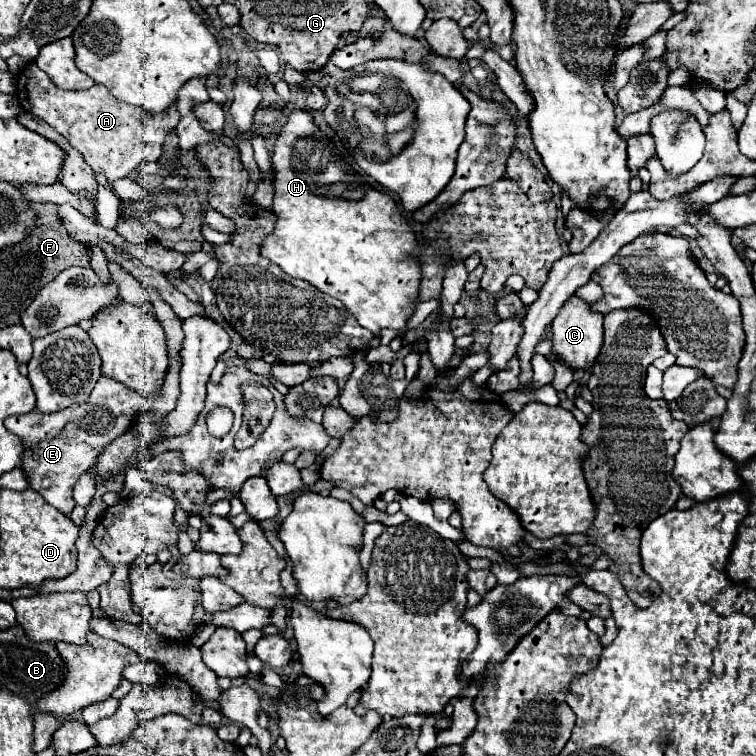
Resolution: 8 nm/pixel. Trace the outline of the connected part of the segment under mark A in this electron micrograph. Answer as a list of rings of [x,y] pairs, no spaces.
[[[30,64],[29,69],[19,73],[19,77],[17,77],[17,99],[19,99],[19,103],[25,111],[43,119],[53,129],[57,129],[61,135],[65,135],[69,139],[69,143],[83,155],[85,163],[93,171],[103,173],[107,177],[107,181],[111,181],[111,183],[127,177],[145,159],[157,161],[159,155],[163,153],[163,139],[179,123],[179,111],[177,111],[175,105],[171,105],[167,111],[151,113],[143,107],[127,105],[127,103],[113,99],[113,95],[109,95],[109,91],[101,85],[93,85],[91,89],[85,89],[85,91],[63,91],[57,85],[53,85],[51,79],[47,77],[47,73],[39,69],[36,64]]]

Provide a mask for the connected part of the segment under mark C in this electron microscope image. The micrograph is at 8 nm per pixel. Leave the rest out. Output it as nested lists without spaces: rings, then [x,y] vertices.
[[[569,297],[551,323],[553,329],[553,357],[563,361],[569,369],[589,371],[603,347],[603,315],[589,311],[589,305],[579,297]]]

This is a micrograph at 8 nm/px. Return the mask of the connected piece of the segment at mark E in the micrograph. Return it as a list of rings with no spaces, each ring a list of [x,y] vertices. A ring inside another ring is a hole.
[[[103,375],[93,387],[85,405],[73,405],[55,413],[41,413],[33,409],[23,415],[7,417],[5,427],[15,433],[25,447],[21,455],[21,469],[29,481],[29,489],[37,491],[49,505],[53,505],[63,515],[71,515],[75,507],[75,481],[93,467],[103,447],[129,431],[133,419],[145,409],[147,401],[141,395]]]

